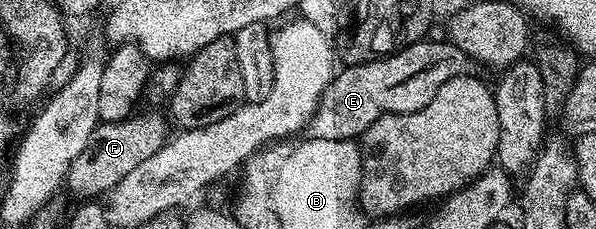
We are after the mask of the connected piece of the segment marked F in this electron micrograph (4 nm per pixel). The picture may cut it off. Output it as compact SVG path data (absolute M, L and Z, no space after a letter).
M146 111L143 115L133 114L121 123L99 122L98 127L92 129L92 137L88 137L88 145L84 145L80 157L72 161L64 180L65 186L70 186L71 193L79 195L77 198L82 201L90 201L113 191L117 183L128 177L132 169L136 169L136 165L148 161L152 153L156 153L165 145L168 138L167 116L163 115L158 111Z

